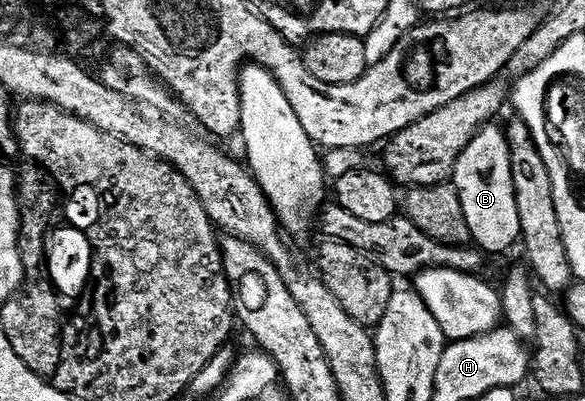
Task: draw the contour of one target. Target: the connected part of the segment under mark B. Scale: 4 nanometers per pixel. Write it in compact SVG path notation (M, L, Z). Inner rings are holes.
M493 123L486 125L475 139L471 139L451 178L463 203L463 215L467 215L467 227L476 248L486 254L507 252L513 244L518 244L521 235L519 211L515 207L515 183L511 179L509 144L504 128L496 129L495 126Z

